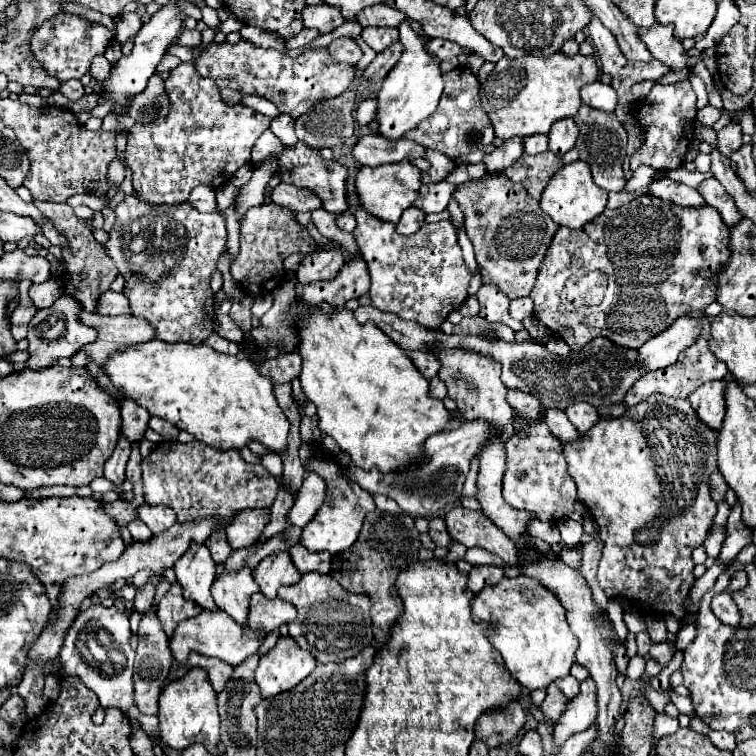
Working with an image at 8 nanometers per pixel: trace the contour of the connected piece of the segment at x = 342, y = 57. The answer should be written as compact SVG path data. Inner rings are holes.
M348 37L334 39L334 41L328 45L328 51L330 51L330 57L332 57L334 61L350 63L350 65L356 65L358 59L362 57L362 51L360 51L360 47L356 45L356 41L354 41L354 39L348 39Z

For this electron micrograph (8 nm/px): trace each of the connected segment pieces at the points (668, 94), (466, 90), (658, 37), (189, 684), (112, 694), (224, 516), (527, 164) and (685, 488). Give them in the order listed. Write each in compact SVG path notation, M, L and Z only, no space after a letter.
M678 81L674 85L654 85L650 95L640 101L636 119L644 131L644 145L632 155L630 167L636 169L640 163L650 165L656 171L672 171L684 163L686 151L692 141L692 125L696 119L696 93L690 81Z
M456 67L450 73L444 73L444 93L438 109L428 119L424 119L416 129L408 131L404 139L410 139L428 149L436 149L448 155L450 159L488 147L494 139L494 129L486 111L480 107L478 93L480 93L478 77L468 67Z
M656 23L650 29L638 29L638 35L646 43L646 47L648 47L648 51L652 53L654 59L662 61L672 71L688 69L690 75L692 75L694 71L692 71L692 65L688 63L686 49L682 47L682 43L678 39L674 39L672 31L674 31L672 27Z
M190 669L184 677L168 683L160 695L160 735L162 741L174 749L186 749L192 743L202 743L212 755L222 755L220 717L216 709L216 691L202 669Z
M100 603L90 605L78 615L68 631L60 659L64 663L64 673L80 677L84 685L98 695L102 707L118 707L130 719L140 717L140 711L136 711L136 705L132 703L134 651L130 649L130 621L126 613Z
M200 441L160 443L142 459L142 481L146 503L172 507L178 523L216 517L216 529L226 529L232 523L232 513L242 507L270 507L280 489L276 477L262 465L242 463L238 451L216 451Z
M544 151L540 155L522 155L512 167L508 167L504 173L508 179L522 183L530 197L540 199L544 187L552 179L552 175L564 167L562 159L554 155L552 151Z
M660 397L660 399L650 399L650 401L644 401L636 407L630 407L626 409L626 415L618 417L618 419L600 419L586 435L580 437L580 441L572 443L572 445L564 445L564 457L566 457L566 463L568 463L568 475L574 479L576 487L578 487L578 501L582 501L592 519L596 521L598 525L598 537L600 541L604 543L604 551L602 551L602 559L600 559L600 565L598 565L598 585L600 589L606 593L606 595L620 595L620 597L626 597L628 601L632 601L634 605L640 605L642 613L646 615L662 615L662 617L676 617L676 619L682 619L686 613L688 613L688 597L690 597L690 589L692 589L692 583L694 583L694 561L692 561L692 551L696 547L700 547L712 527L712 519L716 515L716 503L712 501L710 497L710 487L708 487L708 477L718 469L718 463L716 463L716 437L718 433L708 429L700 419L698 415L694 413L694 409L688 405L686 399L672 399L672 397Z

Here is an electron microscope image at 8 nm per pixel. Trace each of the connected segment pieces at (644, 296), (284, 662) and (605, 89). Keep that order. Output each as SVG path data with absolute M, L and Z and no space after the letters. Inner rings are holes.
M644 195L640 199L634 199L630 201L628 205L622 205L618 209L606 209L604 215L600 215L590 223L586 223L578 230L570 230L568 227L559 227L548 247L548 253L540 265L540 271L538 271L538 279L536 279L536 285L530 293L530 297L534 299L534 317L544 325L548 327L552 333L556 333L560 339L564 339L572 351L580 351L580 347L584 347L586 343L590 343L592 339L596 337L606 337L606 339L612 339L612 343L620 345L620 347L628 347L628 349L640 349L642 343L646 343L648 339L652 339L654 335L666 331L678 317L686 315L688 311L694 311L694 309L706 309L714 299L716 299L716 277L712 279L700 279L700 275L696 275L696 271L712 271L712 273L718 273L720 267L724 263L728 263L728 257L730 257L730 249L728 249L728 241L730 241L730 229L724 225L720 213L716 213L716 209L712 207L700 207L700 209L688 209L688 207L678 207L678 205L672 205L668 201L662 201L662 199L656 199L652 195Z
M290 635L280 637L274 649L270 649L258 663L254 681L260 687L262 697L272 697L296 687L306 679L318 661L310 651L304 651Z
M594 81L594 83L582 87L582 103L590 105L594 109L600 109L600 111L614 111L616 91L608 83Z

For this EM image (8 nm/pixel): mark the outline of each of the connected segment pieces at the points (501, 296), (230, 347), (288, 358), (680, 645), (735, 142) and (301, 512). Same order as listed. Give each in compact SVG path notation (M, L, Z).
M484 283L478 291L478 301L480 301L480 315L488 322L504 323L511 327L515 332L524 328L522 322L510 318L508 305L510 299L500 287L494 283Z
M212 333L212 335L206 339L206 345L210 345L212 349L216 349L216 351L220 351L220 353L226 353L226 355L236 355L236 353L240 353L240 345L232 343L232 341L224 339L224 337L220 337L218 333Z
M290 353L258 365L258 371L262 375L268 375L274 385L280 385L280 383L292 383L292 379L300 375L300 365L302 365L300 355Z
M694 623L684 625L676 635L676 649L684 651L684 647L688 647L688 643L692 643L694 637L696 637L696 625Z
M728 123L724 129L720 129L716 133L716 143L718 143L718 151L724 157L730 157L734 151L738 151L742 147L742 131L738 123Z
M310 473L300 487L294 507L290 509L290 517L288 517L290 523L304 527L314 517L318 507L324 503L324 497L326 497L326 483L318 479L316 473Z

